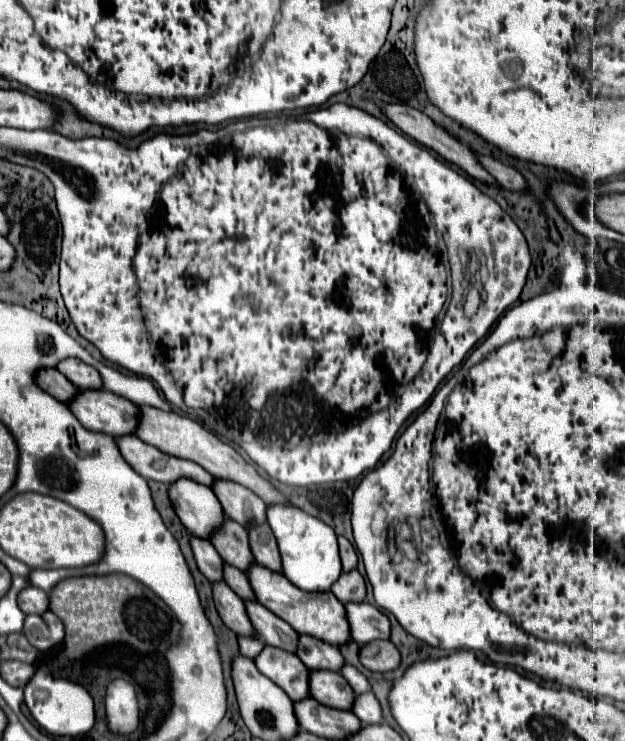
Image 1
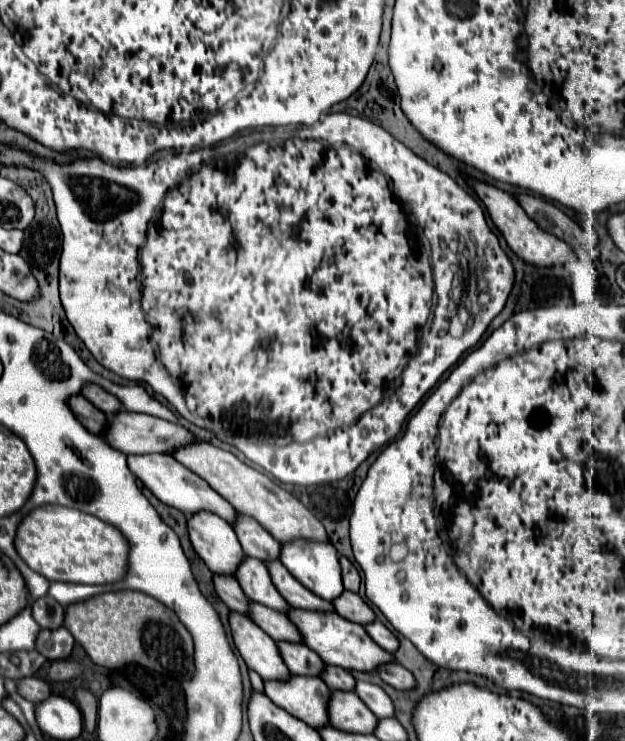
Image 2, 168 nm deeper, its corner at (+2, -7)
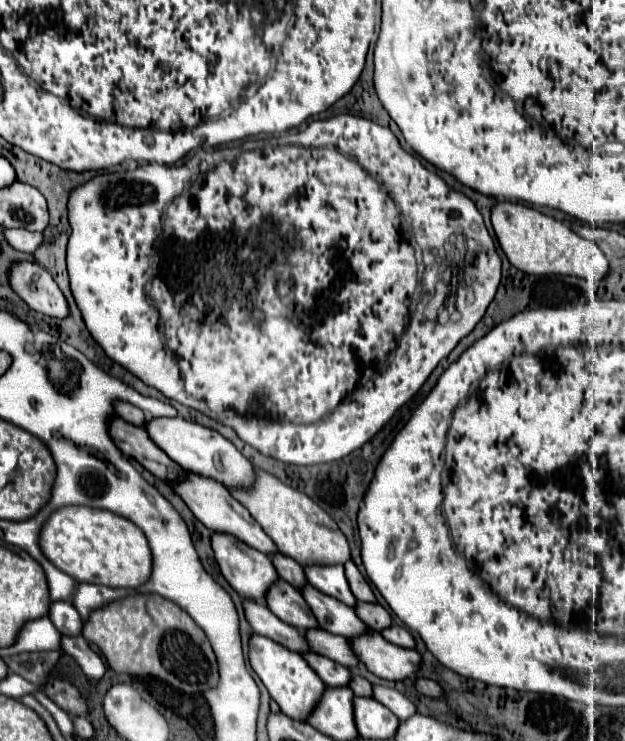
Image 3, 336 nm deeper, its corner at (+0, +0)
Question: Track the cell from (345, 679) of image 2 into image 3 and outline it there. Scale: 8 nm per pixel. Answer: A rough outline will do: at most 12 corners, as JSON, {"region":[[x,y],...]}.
{"region":[[354,676],[348,686],[356,696],[372,696],[372,684]]}

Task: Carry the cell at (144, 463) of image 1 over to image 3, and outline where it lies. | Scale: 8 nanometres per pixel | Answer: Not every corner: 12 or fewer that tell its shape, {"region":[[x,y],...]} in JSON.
{"region":[[202,474],[166,484],[212,532],[278,548],[230,492]]}

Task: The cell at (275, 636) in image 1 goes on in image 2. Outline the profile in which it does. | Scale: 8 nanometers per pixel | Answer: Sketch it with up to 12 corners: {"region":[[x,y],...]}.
{"region":[[278,643],[292,675],[320,677],[324,661],[306,645]]}

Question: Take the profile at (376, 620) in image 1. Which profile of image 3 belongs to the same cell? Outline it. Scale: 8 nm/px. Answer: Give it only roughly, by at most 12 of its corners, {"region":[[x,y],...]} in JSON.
{"region":[[392,624],[382,634],[396,646],[414,648],[414,638],[402,626]]}

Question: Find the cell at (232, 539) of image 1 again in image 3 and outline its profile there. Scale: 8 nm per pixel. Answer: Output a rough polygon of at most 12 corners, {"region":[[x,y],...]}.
{"region":[[286,580],[266,592],[266,606],[302,630],[318,622]]}

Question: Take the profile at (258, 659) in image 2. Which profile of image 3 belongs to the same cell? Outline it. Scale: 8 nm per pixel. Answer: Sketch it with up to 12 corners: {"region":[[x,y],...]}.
{"region":[[250,634],[248,658],[280,710],[306,720],[324,682],[298,652]]}

